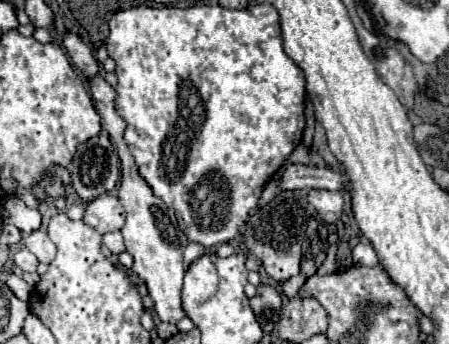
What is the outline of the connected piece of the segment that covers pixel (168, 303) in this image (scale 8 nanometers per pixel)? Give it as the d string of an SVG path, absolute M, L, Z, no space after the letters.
M102 75L90 81L90 91L94 99L94 107L100 113L100 117L106 123L106 131L110 135L110 141L114 143L118 157L122 161L122 177L120 177L120 189L118 189L118 199L126 209L126 223L122 227L124 235L124 245L126 251L134 257L132 271L144 279L148 285L148 293L154 301L154 311L158 313L160 321L168 323L178 323L186 313L182 311L182 301L180 301L180 289L182 289L182 277L184 277L184 263L182 263L182 253L188 245L186 237L180 237L176 217L168 209L168 205L150 191L150 185L138 175L138 167L134 163L134 157L130 155L126 141L122 139L126 131L126 121L118 115L116 111L116 89L110 87Z

